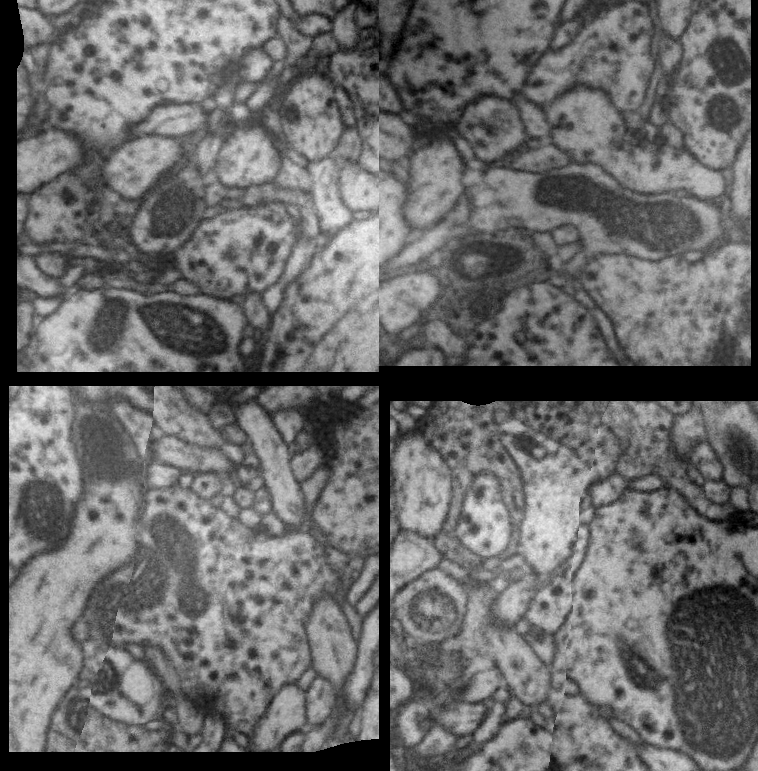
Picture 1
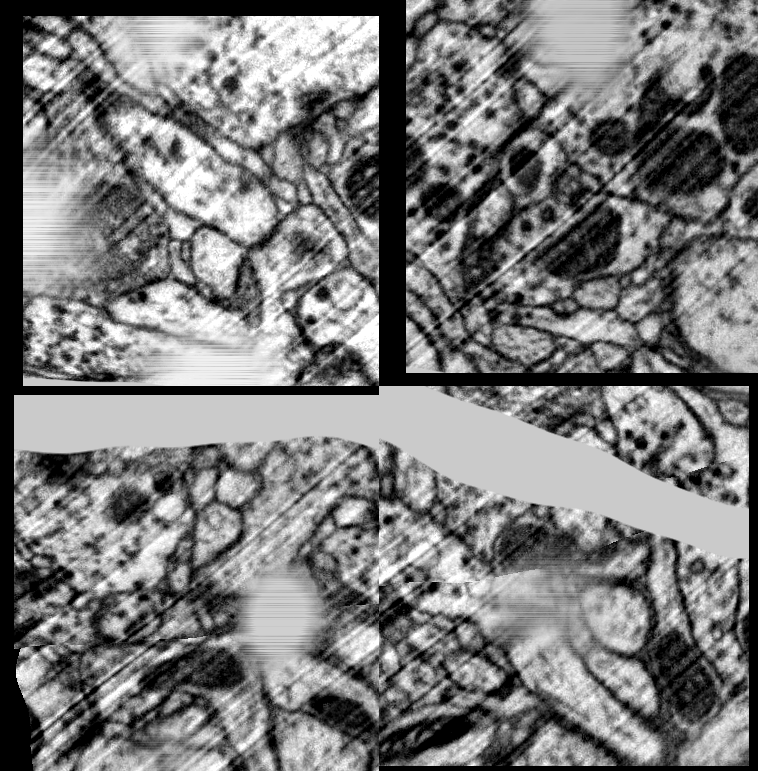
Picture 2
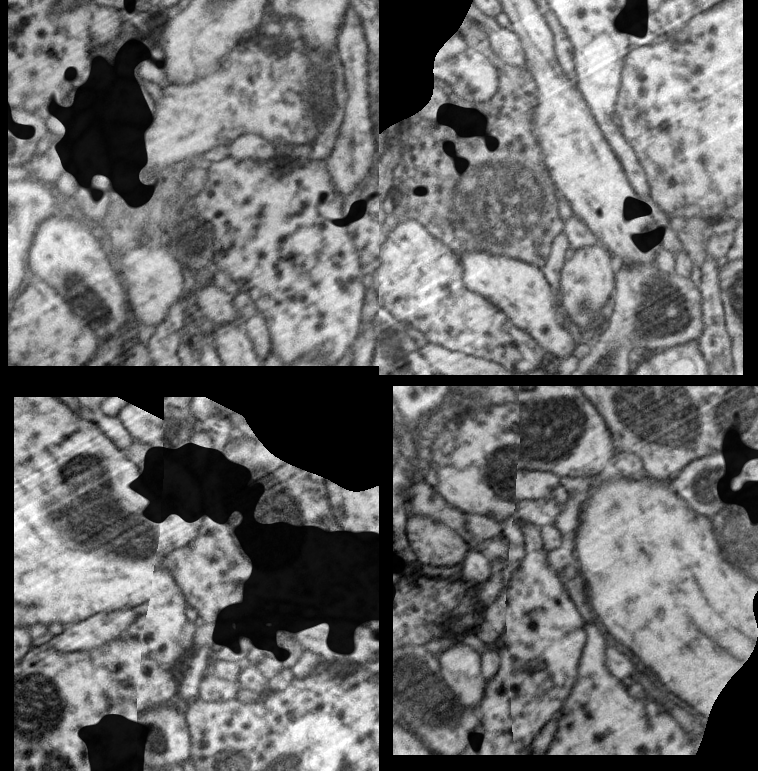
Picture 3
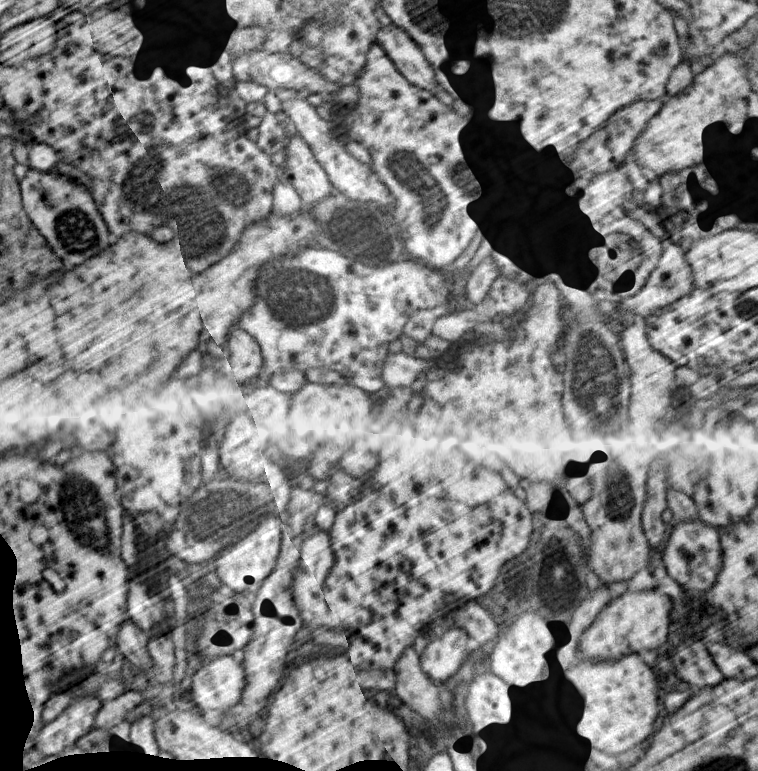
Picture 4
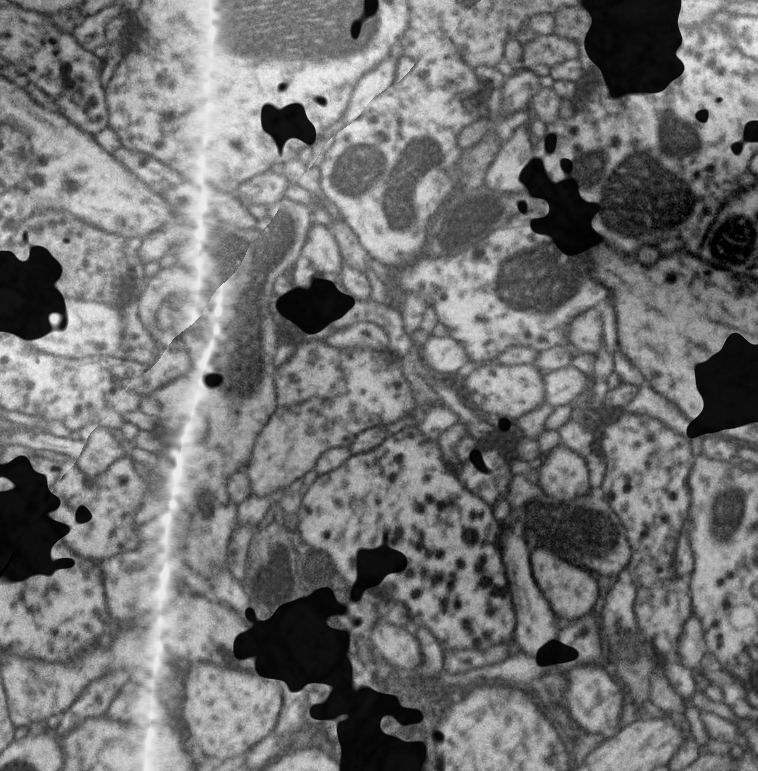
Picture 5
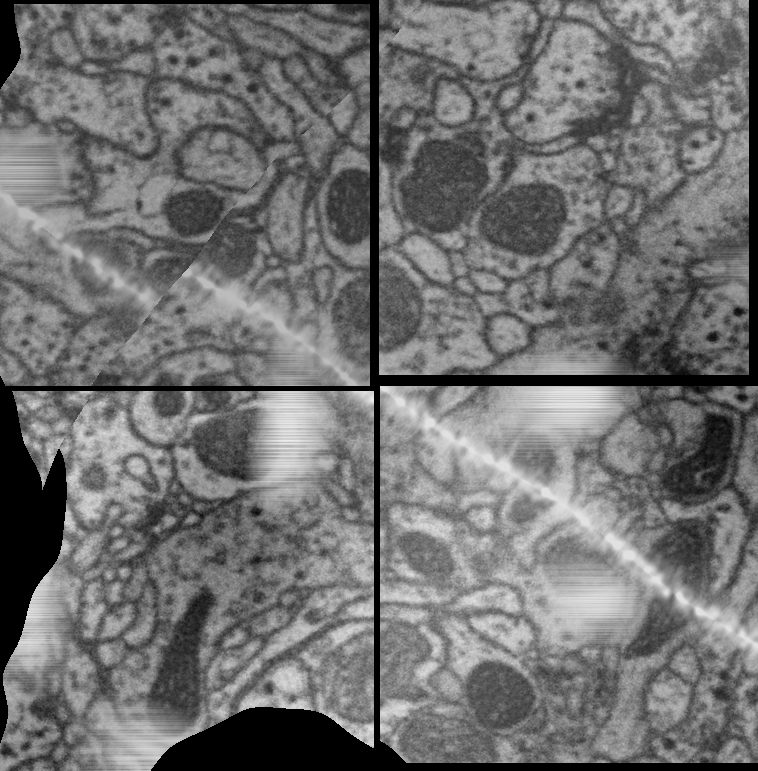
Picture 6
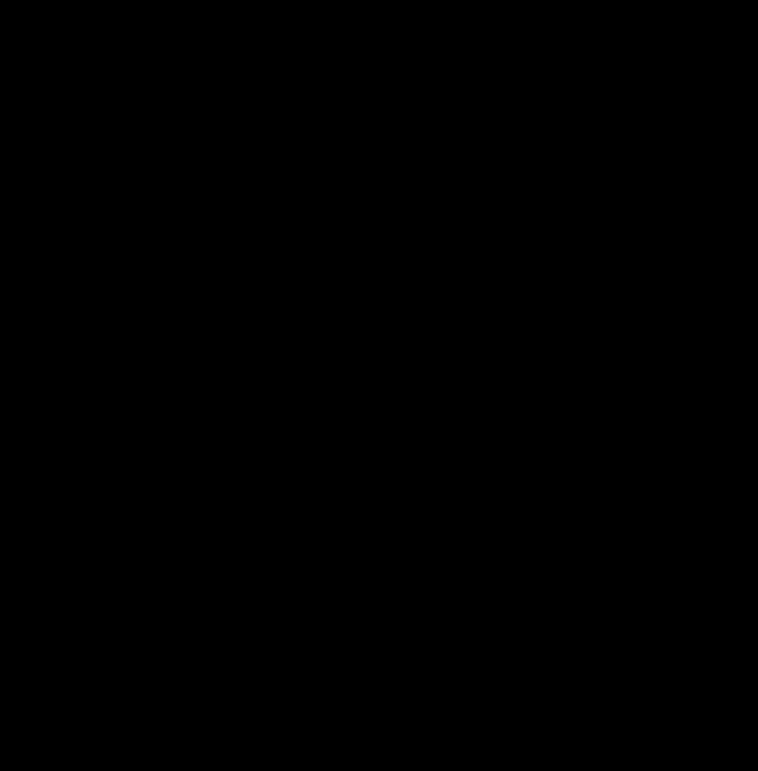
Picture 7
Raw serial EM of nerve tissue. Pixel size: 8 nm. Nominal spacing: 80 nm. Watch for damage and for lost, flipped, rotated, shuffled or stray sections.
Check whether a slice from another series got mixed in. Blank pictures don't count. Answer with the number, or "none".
6

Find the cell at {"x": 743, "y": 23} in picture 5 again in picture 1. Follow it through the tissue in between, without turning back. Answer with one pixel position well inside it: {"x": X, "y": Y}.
{"x": 285, "y": 714}

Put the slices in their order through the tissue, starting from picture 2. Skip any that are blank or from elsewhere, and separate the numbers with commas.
2, 3, 5, 4, 1

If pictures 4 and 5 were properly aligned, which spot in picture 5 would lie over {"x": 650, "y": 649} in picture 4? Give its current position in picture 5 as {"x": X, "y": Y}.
{"x": 181, "y": 650}

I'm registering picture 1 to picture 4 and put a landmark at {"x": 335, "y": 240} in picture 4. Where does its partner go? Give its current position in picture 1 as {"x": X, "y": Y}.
{"x": 94, "y": 473}

